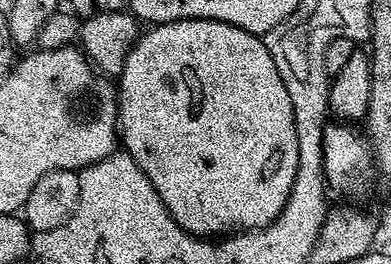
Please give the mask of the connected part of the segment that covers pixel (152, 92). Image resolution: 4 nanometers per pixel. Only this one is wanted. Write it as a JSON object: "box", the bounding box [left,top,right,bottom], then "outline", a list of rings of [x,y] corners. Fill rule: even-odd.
{"box":[117,19,297,237],"outline":[[[182,19],[154,24],[140,34],[127,54],[123,72],[117,76],[117,94],[122,150],[131,155],[145,177],[149,177],[165,209],[169,209],[173,221],[177,221],[181,229],[200,237],[223,237],[228,233],[267,227],[283,212],[297,177],[297,129],[293,117],[293,101],[289,101],[289,89],[285,89],[285,81],[281,81],[281,73],[277,73],[277,65],[273,65],[273,57],[269,57],[269,49],[260,36],[212,19]]]}

